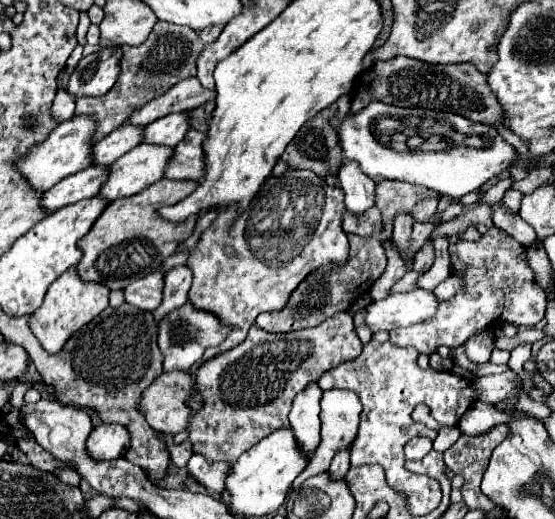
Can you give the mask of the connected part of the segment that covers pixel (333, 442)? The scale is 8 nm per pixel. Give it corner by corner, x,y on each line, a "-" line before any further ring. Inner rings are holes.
327,390
321,400
321,444
317,446
311,464
305,468
305,472
293,482
293,488
299,488
309,476
315,476
319,472
325,472
331,464
331,458
337,450
347,448
355,440
355,430
359,426
359,414
361,414
361,400
349,390

